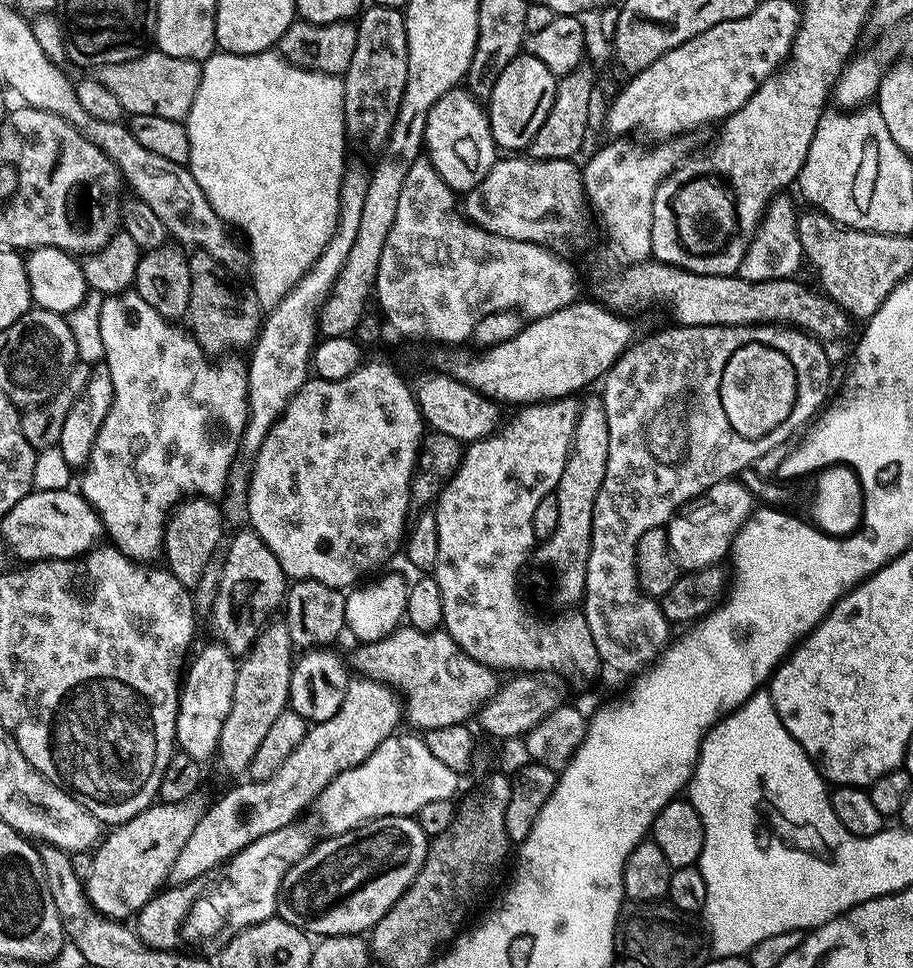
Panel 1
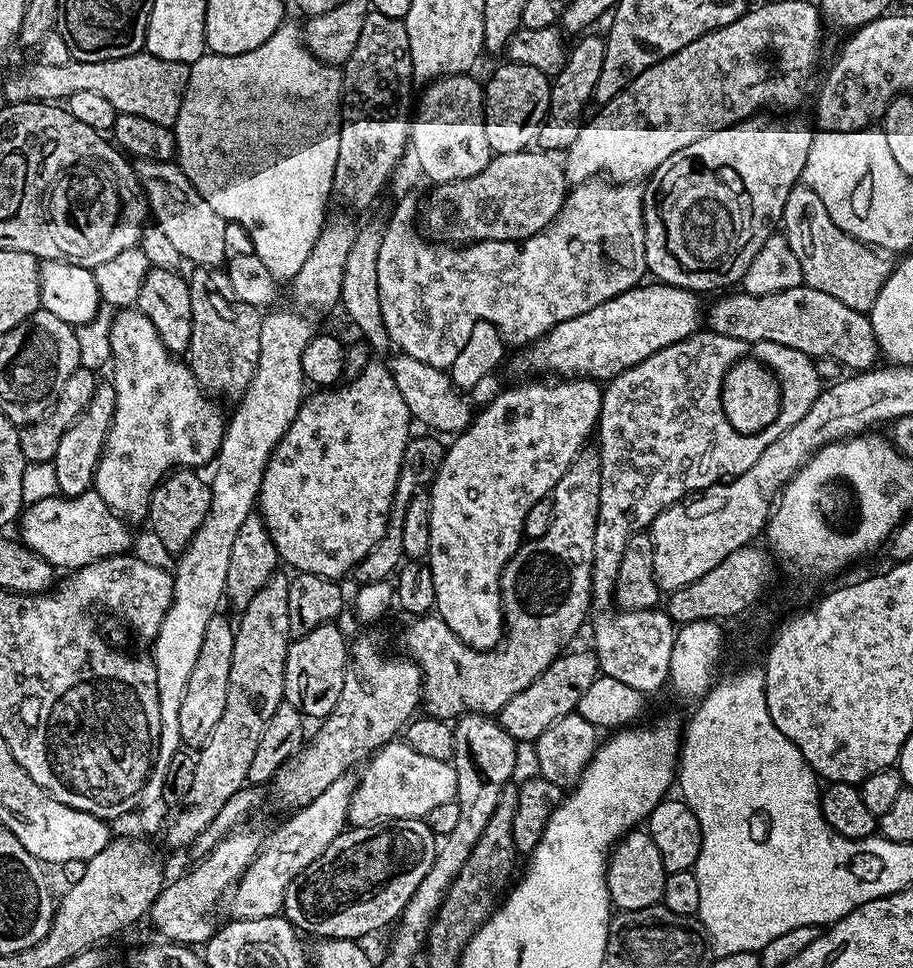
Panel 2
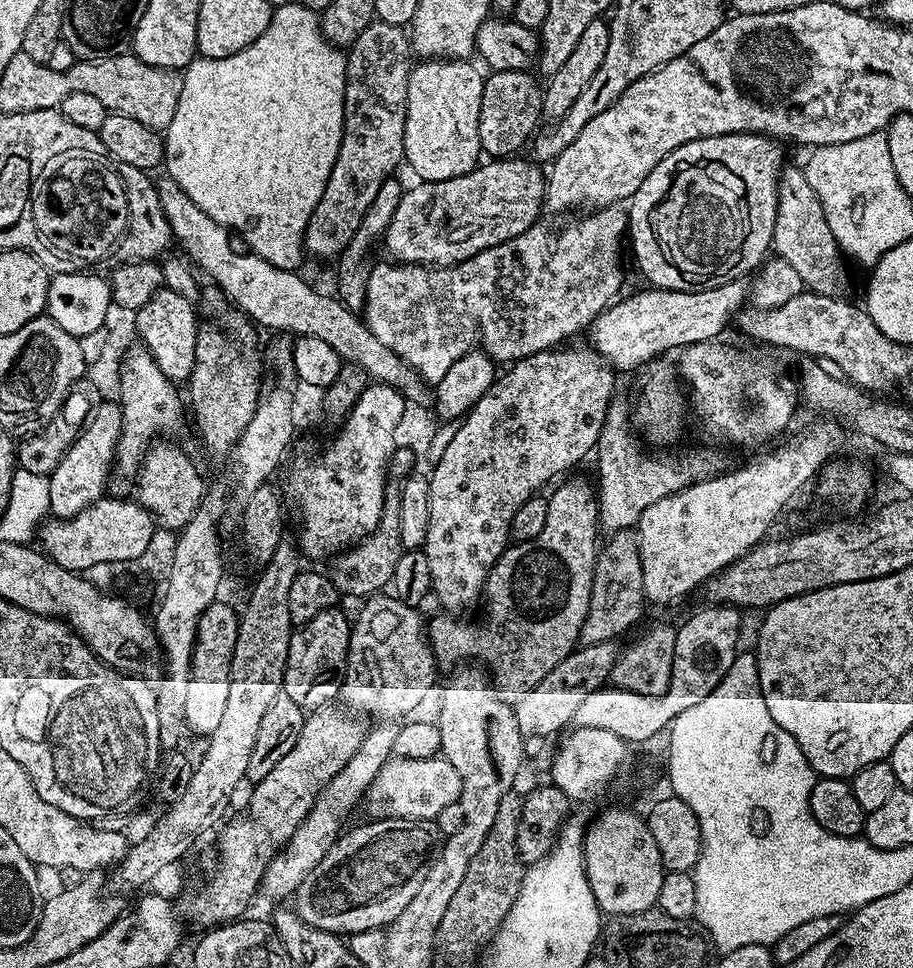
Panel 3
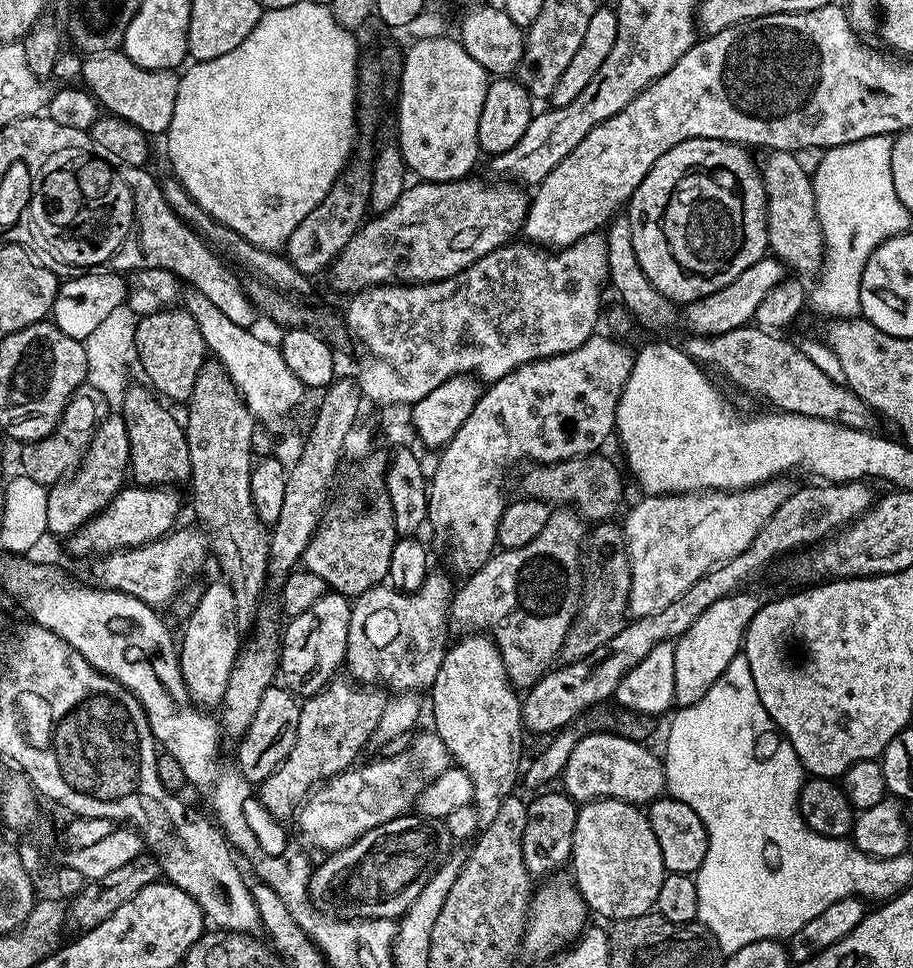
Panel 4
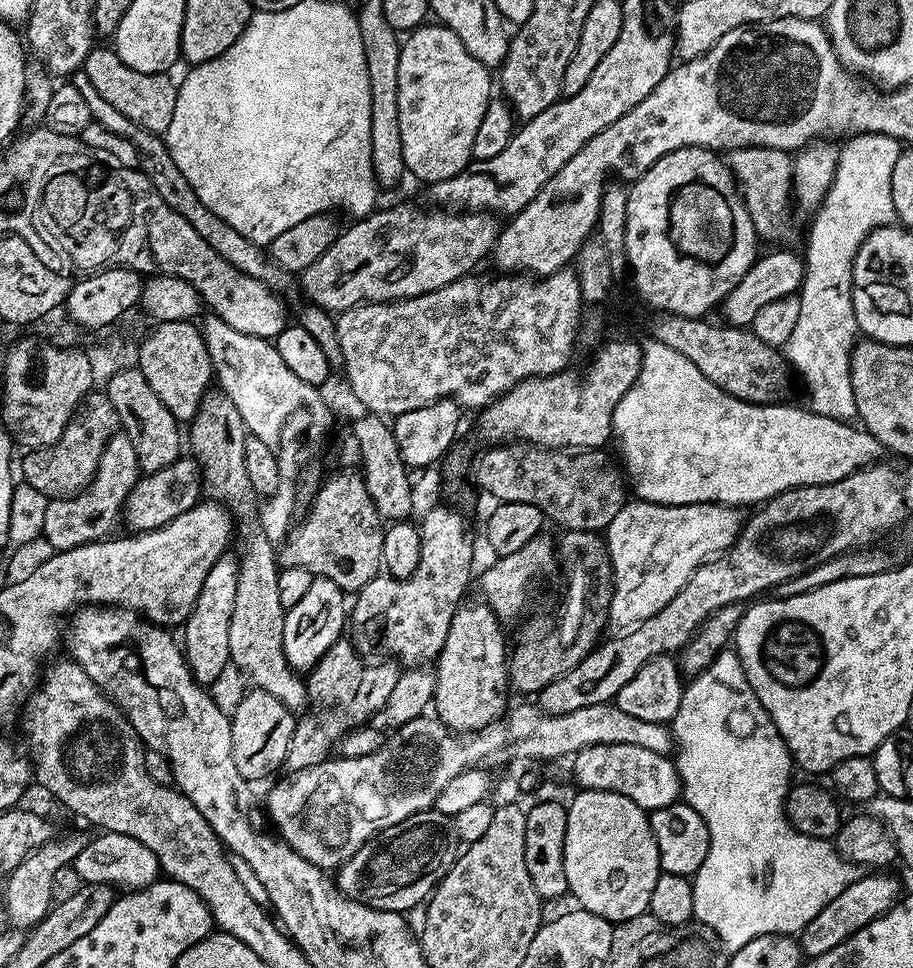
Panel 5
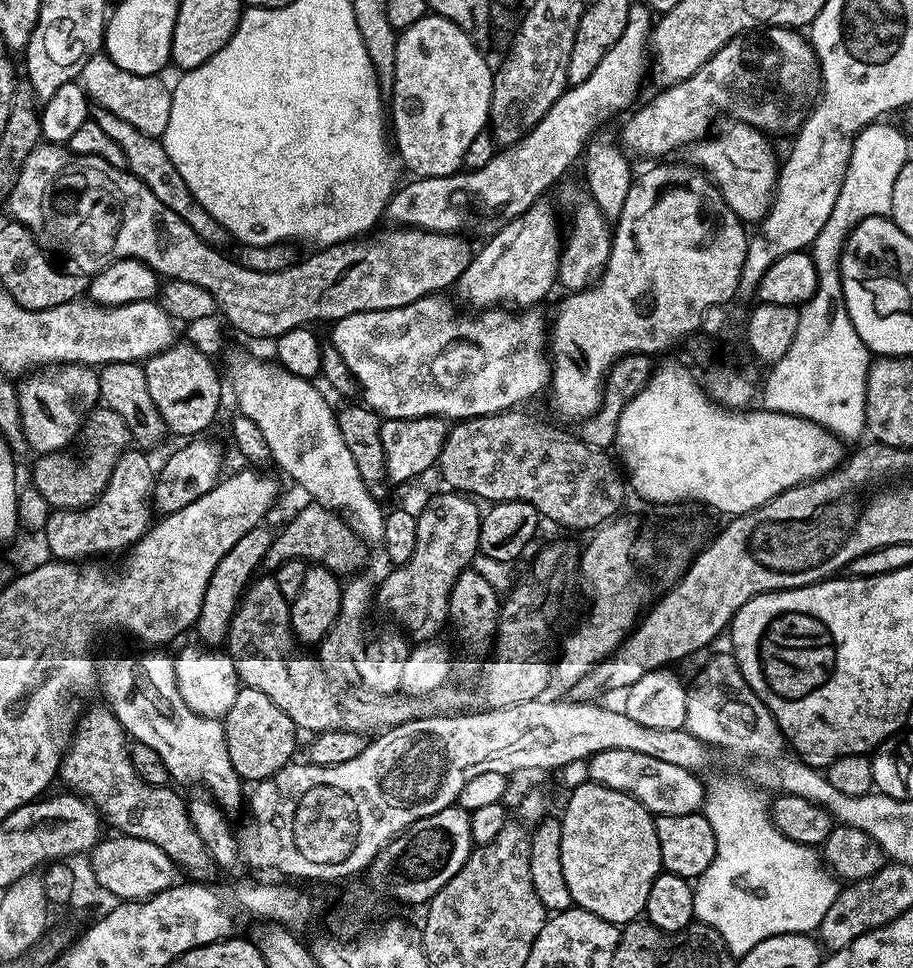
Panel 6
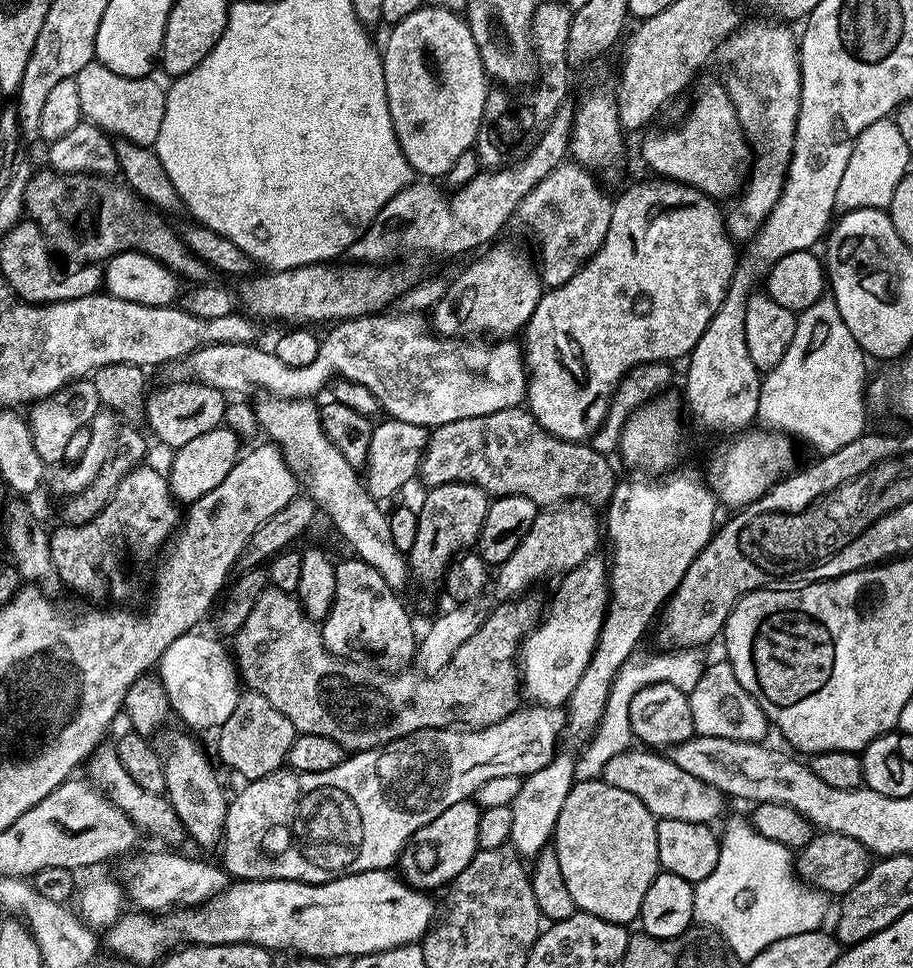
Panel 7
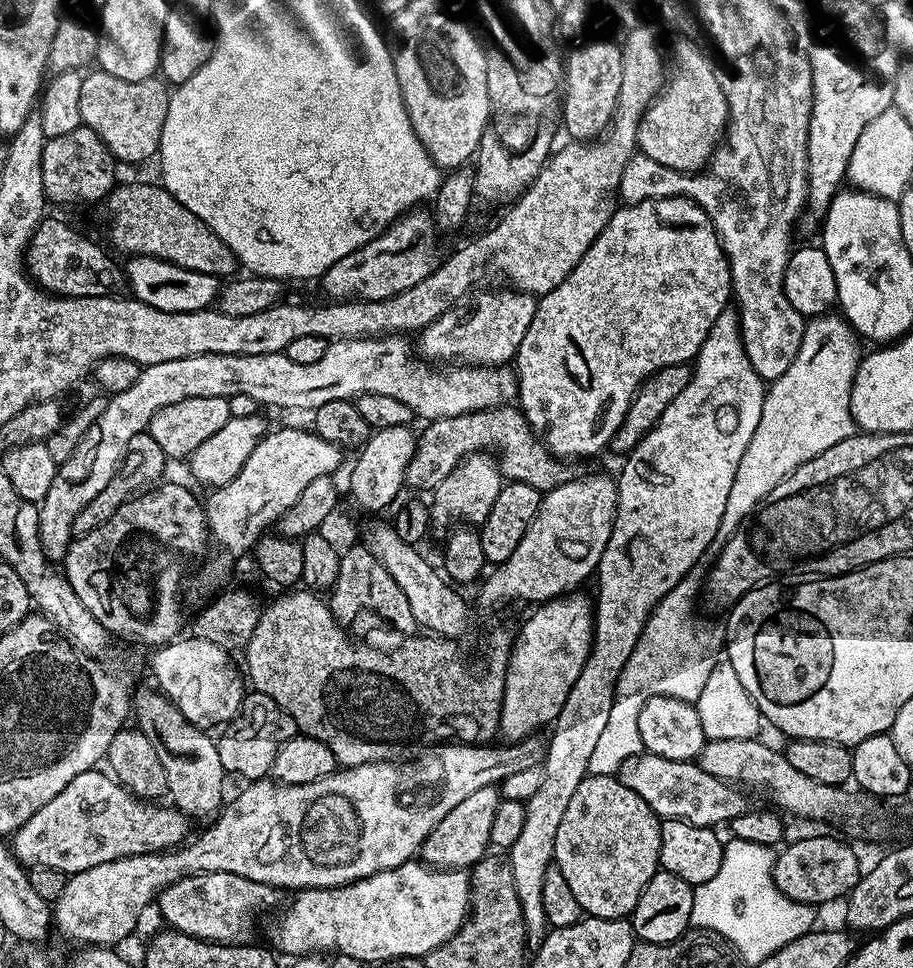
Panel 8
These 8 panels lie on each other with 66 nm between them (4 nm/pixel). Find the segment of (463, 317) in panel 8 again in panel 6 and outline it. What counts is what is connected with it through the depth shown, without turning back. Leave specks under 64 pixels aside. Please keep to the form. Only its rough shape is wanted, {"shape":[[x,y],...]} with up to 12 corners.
{"shape":[[545,202],[487,237],[461,305],[528,310],[558,284],[562,232]]}

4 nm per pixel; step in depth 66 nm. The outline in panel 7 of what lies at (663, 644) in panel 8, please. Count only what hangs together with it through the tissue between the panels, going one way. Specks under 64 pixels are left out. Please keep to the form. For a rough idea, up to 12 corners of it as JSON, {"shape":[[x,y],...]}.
{"shape":[[695,648],[641,651],[617,674],[604,717],[576,756],[577,780],[603,777],[633,747],[628,711],[651,684],[689,693],[706,667]]}

